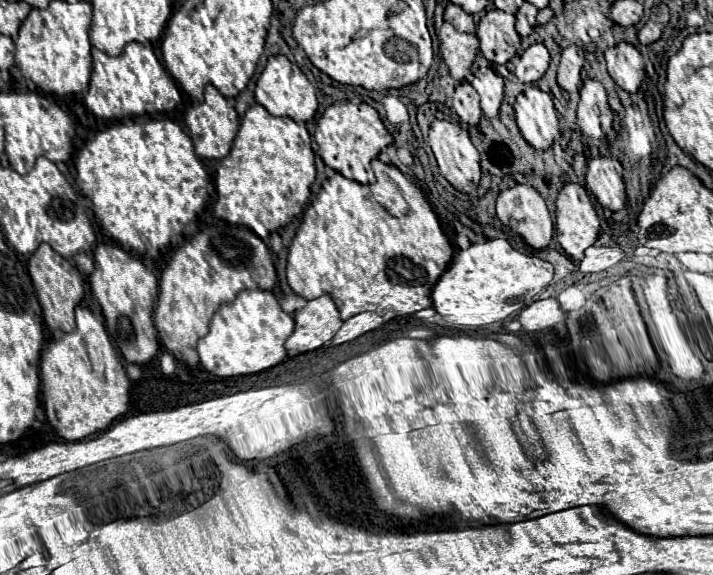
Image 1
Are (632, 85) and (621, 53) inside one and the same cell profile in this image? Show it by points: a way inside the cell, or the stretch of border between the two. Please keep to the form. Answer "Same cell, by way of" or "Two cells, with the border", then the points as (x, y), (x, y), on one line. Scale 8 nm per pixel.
Same cell, by way of (626, 74)

